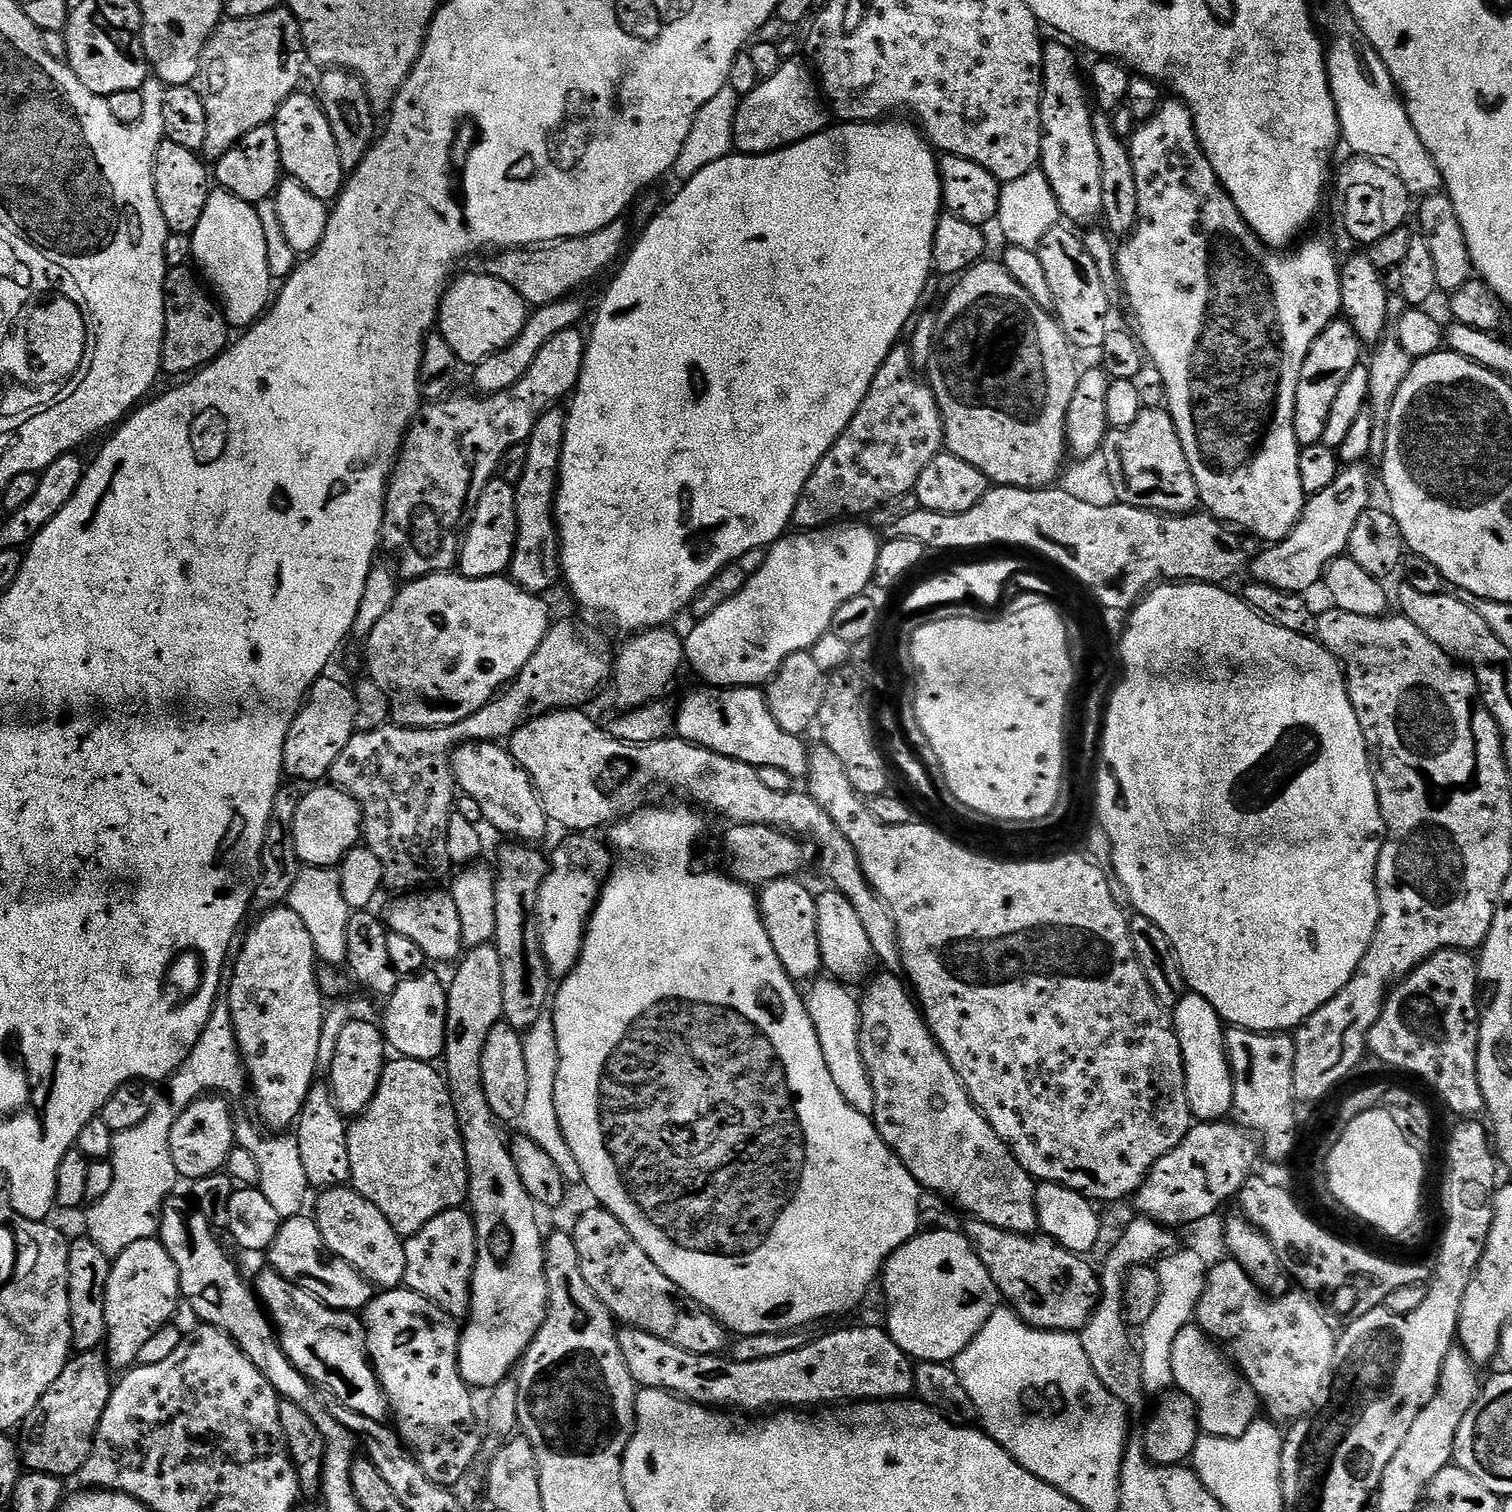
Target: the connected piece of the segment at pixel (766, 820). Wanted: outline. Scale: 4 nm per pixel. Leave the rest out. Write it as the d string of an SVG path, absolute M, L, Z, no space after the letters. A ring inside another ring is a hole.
M562 708L547 712L545 716L526 722L506 741L508 752L532 779L545 814L553 825L561 824L562 827L569 828L567 831L572 834L592 834L597 831L595 828L603 829L605 826L611 826L617 820L645 807L649 803L648 795L651 792L656 792L659 788L669 788L670 791L680 795L677 797L693 805L701 804L696 805L701 809L709 808L712 812L721 812L732 824L765 824L767 828L779 828L789 834L795 834L811 842L814 848L816 843L816 848L820 851L820 862L832 879L831 887L841 892L851 906L854 906L854 911L858 914L867 937L870 938L875 959L880 964L884 963L883 967L893 974L901 971L900 943L896 924L892 921L892 911L868 883L866 874L858 862L858 854L854 854L854 846L850 846L850 842L838 830L830 814L826 814L826 810L818 806L818 802L814 802L814 798L809 796L807 791L770 790L762 782L762 778L758 778L756 769L751 768L746 762L726 758L714 750L706 750L702 746L691 744L688 740L669 738L649 744L622 742L605 729L603 732L586 713L587 711L578 708Z

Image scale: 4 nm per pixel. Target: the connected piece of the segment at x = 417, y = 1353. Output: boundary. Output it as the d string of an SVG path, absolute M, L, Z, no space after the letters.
M406 1286L389 1288L373 1295L372 1301L363 1309L362 1319L368 1334L370 1363L380 1379L391 1415L396 1415L396 1431L431 1480L445 1486L456 1486L480 1452L476 1416L472 1413L473 1393L460 1373L461 1329L457 1321L433 1300L427 1300L420 1292L411 1292Z

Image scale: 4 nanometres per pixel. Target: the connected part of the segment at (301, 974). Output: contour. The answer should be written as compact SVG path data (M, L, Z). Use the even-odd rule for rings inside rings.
M281 906L263 913L259 919L260 921L249 930L248 937L240 948L232 985L229 988L227 985L226 988L226 999L230 1002L240 1056L248 1069L250 1092L256 1095L255 1111L269 1129L288 1130L300 1119L306 1094L317 1079L316 1063L322 1060L326 1000L321 993L320 983L316 981L318 957L312 935L306 930L302 918L289 906Z

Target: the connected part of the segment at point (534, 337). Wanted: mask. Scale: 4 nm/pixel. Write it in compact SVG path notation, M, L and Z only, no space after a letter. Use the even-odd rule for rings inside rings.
M565 298L555 300L553 304L545 304L537 307L528 317L528 324L518 334L518 338L510 346L506 346L501 352L490 354L481 364L475 365L471 369L472 384L477 393L488 394L501 392L510 386L514 386L530 370L534 358L538 358L538 350L546 346L546 342L554 334L558 334L567 328L575 328L584 316L584 304L580 298Z

